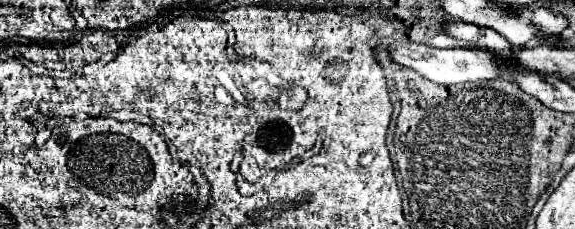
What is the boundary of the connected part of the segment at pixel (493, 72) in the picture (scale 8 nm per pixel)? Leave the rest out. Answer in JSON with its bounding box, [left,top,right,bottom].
[388,43,500,85]

